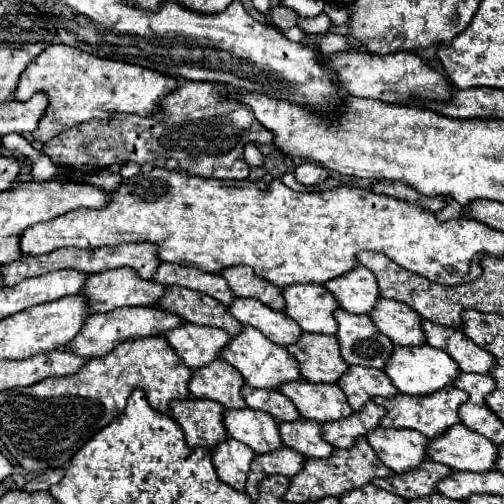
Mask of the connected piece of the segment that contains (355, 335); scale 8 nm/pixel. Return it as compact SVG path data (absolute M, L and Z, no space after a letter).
M337 308L333 312L337 320L337 340L341 346L341 356L347 364L359 364L369 368L383 368L391 356L393 342L375 330L369 316L351 314Z

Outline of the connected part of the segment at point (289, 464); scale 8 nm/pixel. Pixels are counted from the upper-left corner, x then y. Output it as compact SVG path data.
M281 446L273 452L255 456L251 462L251 470L247 474L245 492L255 500L257 498L257 482L261 478L265 478L267 474L283 474L283 476L291 478L303 468L303 462L305 462L305 458L287 446Z

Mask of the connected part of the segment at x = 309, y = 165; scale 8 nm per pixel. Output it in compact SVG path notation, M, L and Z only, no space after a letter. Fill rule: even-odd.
M305 162L295 168L295 178L301 184L321 184L327 176L327 170L323 170L323 166L315 166L313 162Z

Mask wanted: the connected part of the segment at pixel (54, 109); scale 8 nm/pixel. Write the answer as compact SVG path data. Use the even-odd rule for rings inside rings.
M53 44L45 48L35 60L31 60L29 66L23 70L13 98L27 100L35 92L47 94L49 98L47 114L41 118L37 130L33 132L33 138L45 144L49 138L61 134L63 130L79 126L93 118L107 120L115 112L139 114L139 116L153 114L159 106L159 100L171 90L175 90L177 86L179 84L175 78L163 76L155 70L147 70L127 62L97 58L93 54L87 54L83 50L71 48L65 44ZM27 90L29 90L29 96L27 96Z

